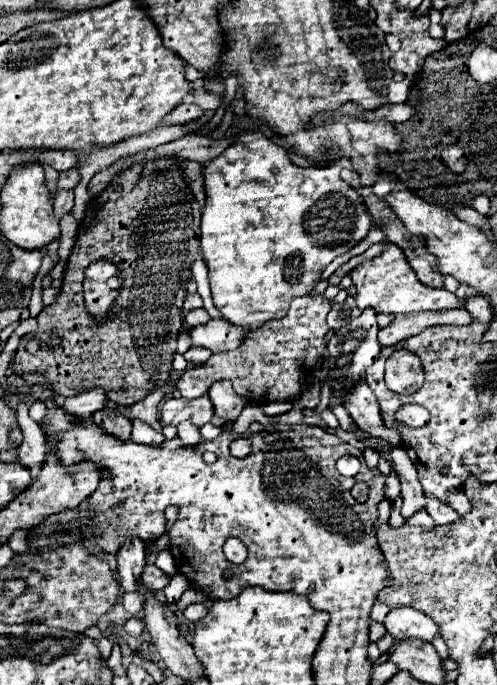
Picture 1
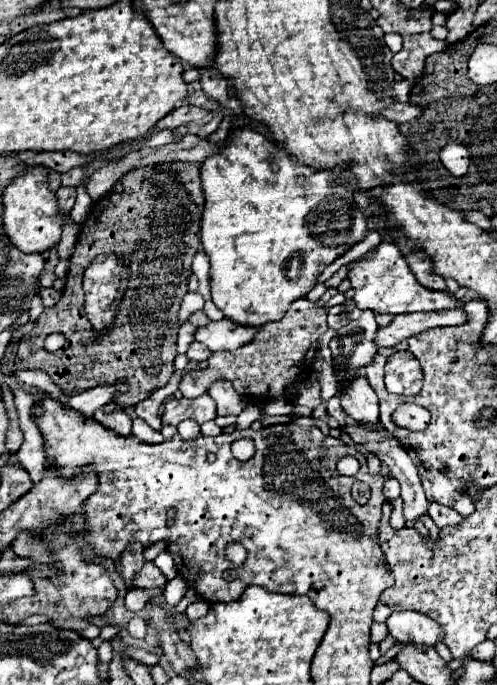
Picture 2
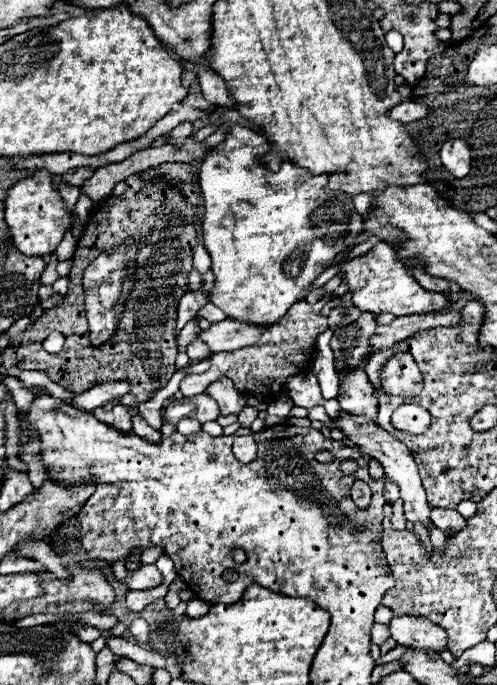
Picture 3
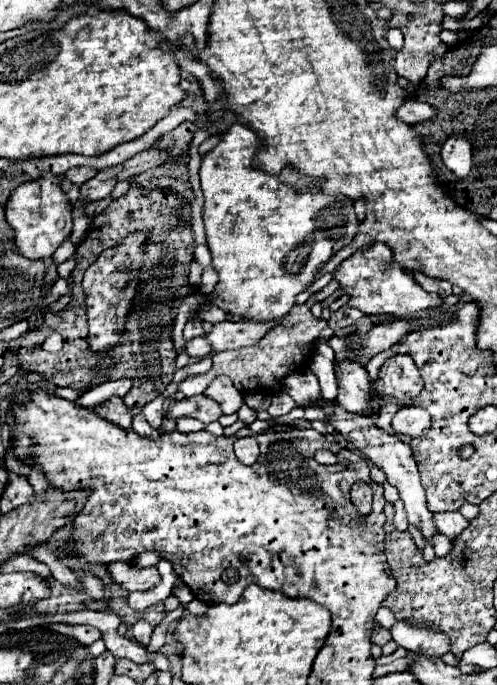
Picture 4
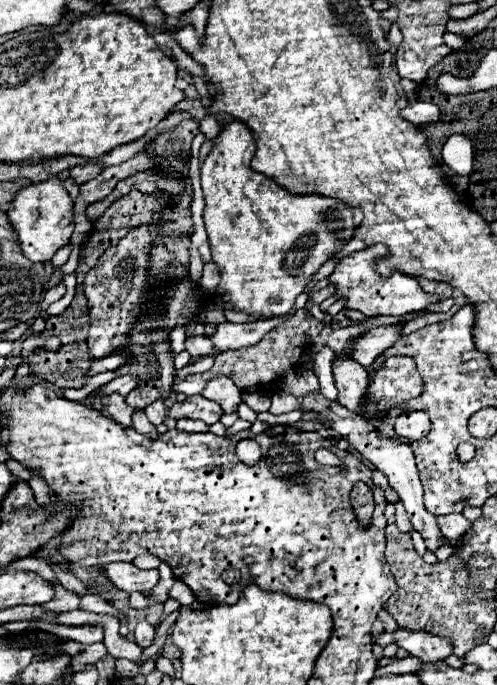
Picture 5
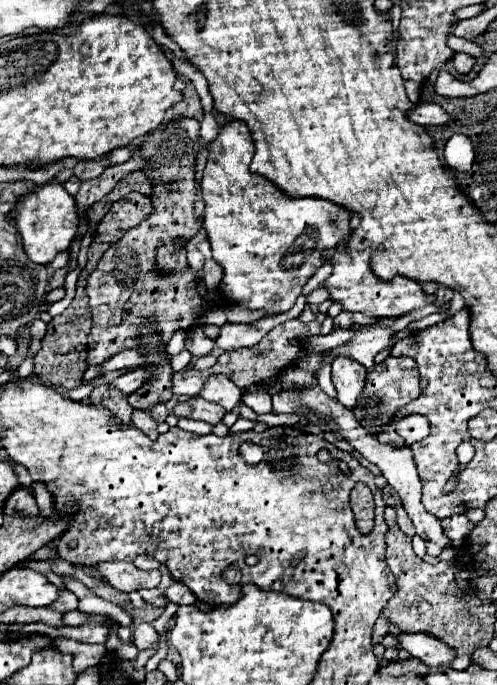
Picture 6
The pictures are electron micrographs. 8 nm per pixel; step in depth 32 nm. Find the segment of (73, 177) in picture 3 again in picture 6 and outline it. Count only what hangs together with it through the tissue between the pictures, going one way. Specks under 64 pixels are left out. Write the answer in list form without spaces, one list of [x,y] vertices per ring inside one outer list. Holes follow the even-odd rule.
[[[100,158],[100,160],[92,160],[92,162],[78,162],[74,168],[74,176],[78,176],[84,182],[88,178],[96,178],[108,166],[112,166],[112,162],[108,158],[104,158],[104,160]]]

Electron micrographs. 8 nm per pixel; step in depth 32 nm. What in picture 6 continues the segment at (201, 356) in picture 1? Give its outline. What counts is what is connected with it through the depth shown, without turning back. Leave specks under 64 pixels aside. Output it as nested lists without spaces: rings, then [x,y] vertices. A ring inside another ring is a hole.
[[[188,332],[186,334],[186,350],[190,350],[194,358],[200,358],[200,356],[210,354],[214,350],[214,342],[210,338],[206,338],[204,334]]]

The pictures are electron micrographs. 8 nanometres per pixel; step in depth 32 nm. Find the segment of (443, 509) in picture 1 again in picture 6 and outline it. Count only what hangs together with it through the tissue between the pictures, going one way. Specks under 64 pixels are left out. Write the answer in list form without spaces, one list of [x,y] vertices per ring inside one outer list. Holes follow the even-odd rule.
[[[456,514],[456,516],[444,518],[442,528],[444,528],[444,534],[454,542],[454,548],[460,548],[464,538],[474,530],[474,524],[464,514]]]

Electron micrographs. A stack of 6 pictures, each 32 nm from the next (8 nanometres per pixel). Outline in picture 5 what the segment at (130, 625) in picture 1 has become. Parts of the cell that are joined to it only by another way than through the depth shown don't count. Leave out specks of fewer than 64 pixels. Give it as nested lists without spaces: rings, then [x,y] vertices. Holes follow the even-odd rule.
[[[146,620],[138,622],[138,626],[134,628],[134,642],[136,642],[140,648],[152,646],[154,636],[156,636],[156,628],[154,628],[152,624],[148,624]]]

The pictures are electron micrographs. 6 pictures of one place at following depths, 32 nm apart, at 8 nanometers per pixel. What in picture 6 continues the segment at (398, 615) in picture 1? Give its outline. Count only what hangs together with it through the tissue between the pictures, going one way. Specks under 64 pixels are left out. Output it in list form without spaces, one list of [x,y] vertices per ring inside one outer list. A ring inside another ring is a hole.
[[[402,634],[398,640],[404,650],[420,658],[430,668],[450,668],[452,660],[456,658],[456,652],[432,634]]]

